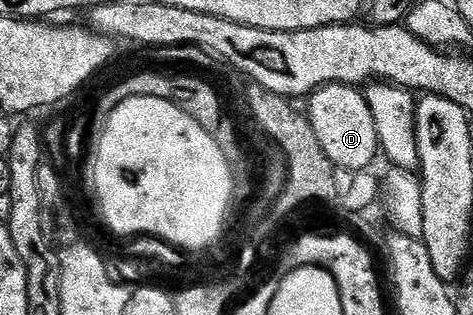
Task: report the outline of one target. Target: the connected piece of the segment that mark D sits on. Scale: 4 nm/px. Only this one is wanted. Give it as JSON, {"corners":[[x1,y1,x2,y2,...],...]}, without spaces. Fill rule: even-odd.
{"corners":[[324,85,309,98,311,106,305,109,313,131,317,131,317,143,325,151,336,170,348,169,354,175,370,170,375,156,380,156,377,139,377,123,373,123,373,111,369,111,366,96,353,85]]}

